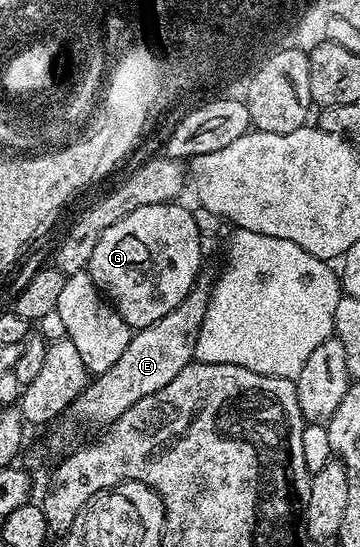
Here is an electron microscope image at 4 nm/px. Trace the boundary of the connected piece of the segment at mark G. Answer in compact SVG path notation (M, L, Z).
M181 202L139 206L139 210L131 210L131 214L119 218L115 226L107 226L107 230L103 230L103 238L95 242L87 271L95 286L107 297L123 322L129 324L130 329L146 328L159 322L163 314L171 314L175 306L184 302L197 283L197 277L202 275L201 238L203 232L196 228L192 211L188 207L185 209Z

